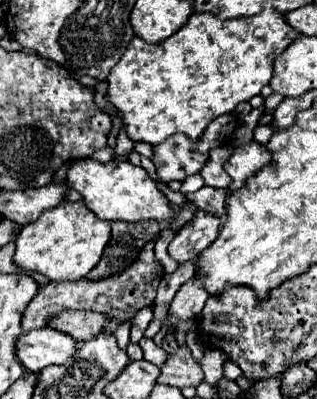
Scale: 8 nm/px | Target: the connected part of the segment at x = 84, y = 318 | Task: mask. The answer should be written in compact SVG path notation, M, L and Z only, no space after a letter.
M67 310L67 312L55 314L55 318L51 318L51 328L69 334L75 340L89 340L99 330L103 330L107 326L107 322L109 322L109 318L105 314Z

